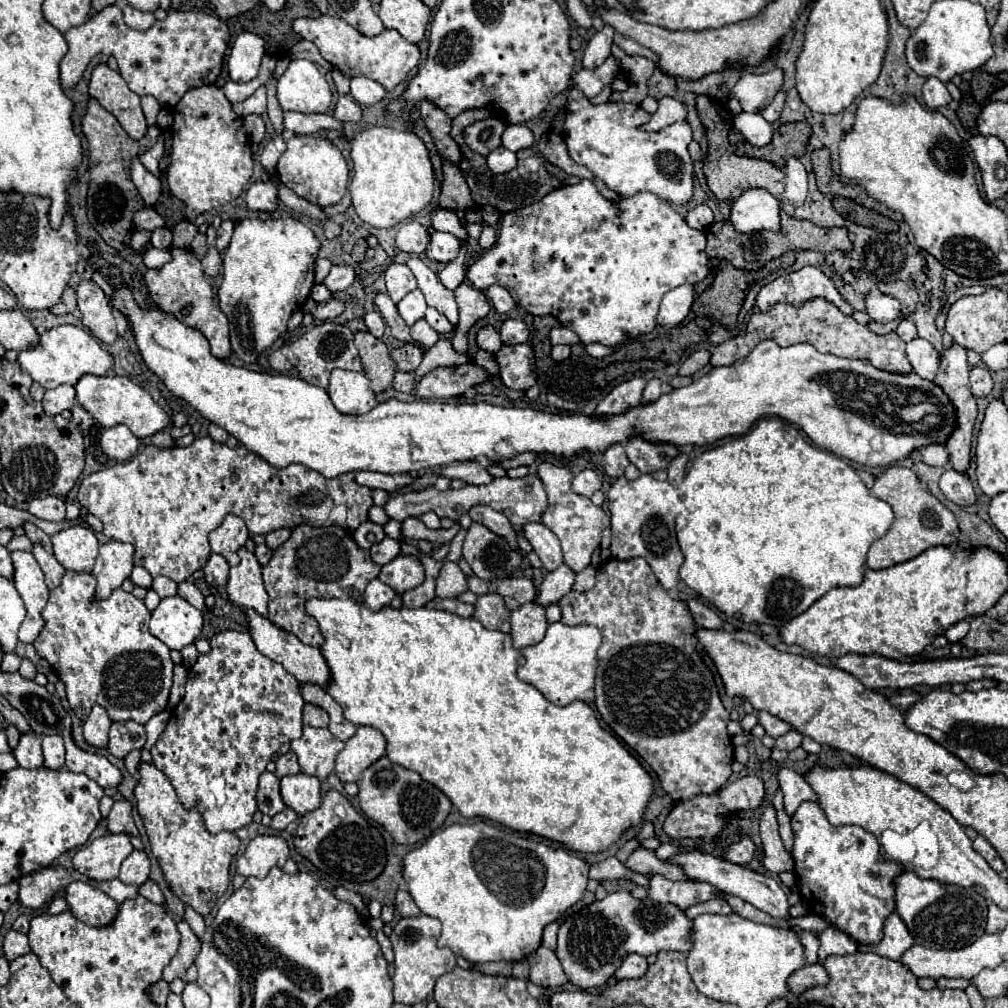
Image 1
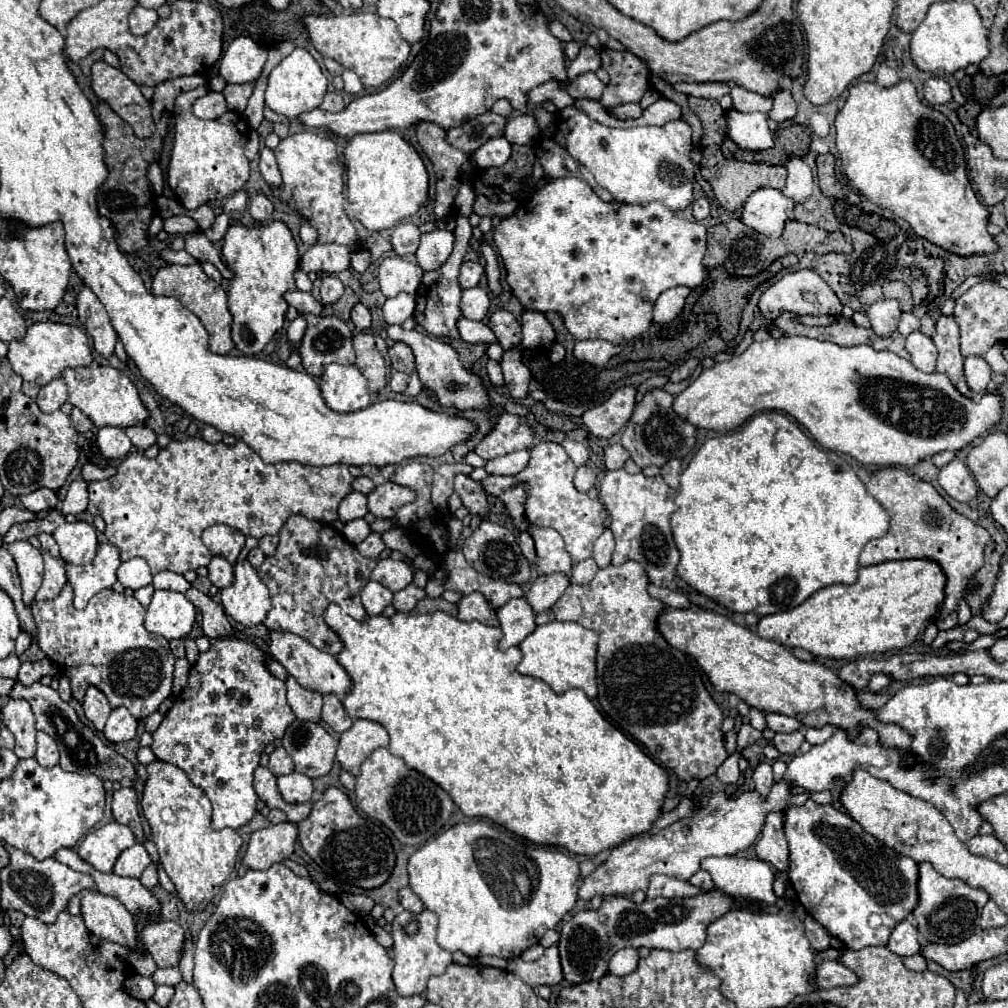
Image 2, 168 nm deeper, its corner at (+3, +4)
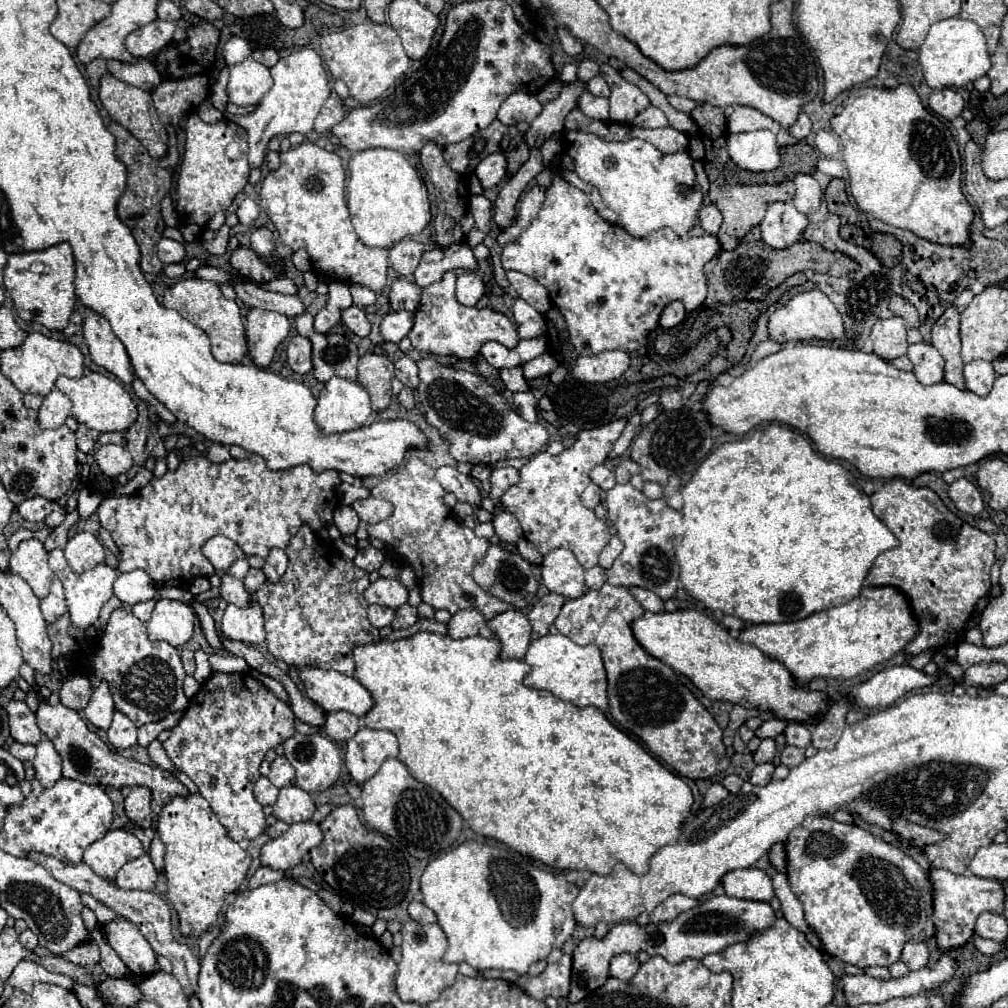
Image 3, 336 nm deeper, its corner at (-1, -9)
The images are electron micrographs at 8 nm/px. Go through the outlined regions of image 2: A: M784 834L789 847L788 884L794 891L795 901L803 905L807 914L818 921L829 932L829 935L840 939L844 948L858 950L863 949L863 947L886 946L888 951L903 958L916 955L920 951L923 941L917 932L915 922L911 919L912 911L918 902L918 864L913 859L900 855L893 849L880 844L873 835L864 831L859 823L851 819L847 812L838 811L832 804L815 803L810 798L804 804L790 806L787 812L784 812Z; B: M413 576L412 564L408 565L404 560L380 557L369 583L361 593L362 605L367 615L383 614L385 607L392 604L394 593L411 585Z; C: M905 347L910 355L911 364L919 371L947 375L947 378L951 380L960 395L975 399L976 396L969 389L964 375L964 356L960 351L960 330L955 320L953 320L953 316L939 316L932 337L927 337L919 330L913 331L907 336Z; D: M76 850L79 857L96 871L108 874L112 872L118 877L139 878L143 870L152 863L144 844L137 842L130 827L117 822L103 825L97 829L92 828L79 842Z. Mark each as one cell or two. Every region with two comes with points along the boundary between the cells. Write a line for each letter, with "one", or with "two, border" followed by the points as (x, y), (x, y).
A: two, border (910, 917), (903, 918), (892, 928), (886, 946)
B: two, border (370, 580), (373, 579), (380, 582), (393, 594)
C: two, border (931, 337), (937, 351), (936, 371)
D: two, border (138, 842), (129, 846), (116, 859), (112, 871)

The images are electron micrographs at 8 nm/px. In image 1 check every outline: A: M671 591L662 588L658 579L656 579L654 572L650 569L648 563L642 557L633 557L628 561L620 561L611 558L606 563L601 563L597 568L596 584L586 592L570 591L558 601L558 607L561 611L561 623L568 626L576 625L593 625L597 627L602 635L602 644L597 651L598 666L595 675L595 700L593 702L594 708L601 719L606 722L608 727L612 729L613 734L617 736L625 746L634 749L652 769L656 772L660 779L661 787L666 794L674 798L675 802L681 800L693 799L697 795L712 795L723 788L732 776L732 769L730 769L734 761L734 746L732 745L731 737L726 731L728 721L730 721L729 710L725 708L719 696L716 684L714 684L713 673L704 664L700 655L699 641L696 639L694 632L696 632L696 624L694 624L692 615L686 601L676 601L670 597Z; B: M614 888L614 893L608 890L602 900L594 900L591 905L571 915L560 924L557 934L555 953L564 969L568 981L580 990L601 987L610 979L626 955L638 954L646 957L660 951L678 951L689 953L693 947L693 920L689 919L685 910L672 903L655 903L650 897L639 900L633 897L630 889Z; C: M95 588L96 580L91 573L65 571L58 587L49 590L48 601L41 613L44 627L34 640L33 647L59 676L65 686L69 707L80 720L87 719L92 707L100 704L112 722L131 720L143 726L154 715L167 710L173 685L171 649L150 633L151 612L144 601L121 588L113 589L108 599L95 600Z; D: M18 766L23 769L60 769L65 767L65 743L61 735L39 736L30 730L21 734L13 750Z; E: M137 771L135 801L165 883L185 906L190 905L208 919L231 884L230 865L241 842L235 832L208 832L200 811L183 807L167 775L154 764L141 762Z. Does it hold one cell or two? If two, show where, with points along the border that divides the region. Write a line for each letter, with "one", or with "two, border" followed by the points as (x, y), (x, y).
A: one
B: one
C: one
D: two, border (41, 736), (40, 745), (44, 766)
E: one

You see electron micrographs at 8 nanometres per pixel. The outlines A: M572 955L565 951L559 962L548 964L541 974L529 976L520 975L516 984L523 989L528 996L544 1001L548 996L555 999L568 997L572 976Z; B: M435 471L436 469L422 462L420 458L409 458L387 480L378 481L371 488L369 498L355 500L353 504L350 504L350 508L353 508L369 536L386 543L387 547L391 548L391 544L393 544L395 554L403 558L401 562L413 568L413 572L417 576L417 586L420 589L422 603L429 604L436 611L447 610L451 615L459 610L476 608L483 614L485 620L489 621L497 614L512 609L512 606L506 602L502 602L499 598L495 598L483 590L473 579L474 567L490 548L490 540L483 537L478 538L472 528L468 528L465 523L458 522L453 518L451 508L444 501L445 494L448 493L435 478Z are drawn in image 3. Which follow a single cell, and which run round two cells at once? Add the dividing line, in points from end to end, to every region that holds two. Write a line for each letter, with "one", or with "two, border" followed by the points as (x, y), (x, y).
A: one
B: two, border (370, 495), (384, 498), (391, 505), (391, 512), (384, 519), (365, 526)

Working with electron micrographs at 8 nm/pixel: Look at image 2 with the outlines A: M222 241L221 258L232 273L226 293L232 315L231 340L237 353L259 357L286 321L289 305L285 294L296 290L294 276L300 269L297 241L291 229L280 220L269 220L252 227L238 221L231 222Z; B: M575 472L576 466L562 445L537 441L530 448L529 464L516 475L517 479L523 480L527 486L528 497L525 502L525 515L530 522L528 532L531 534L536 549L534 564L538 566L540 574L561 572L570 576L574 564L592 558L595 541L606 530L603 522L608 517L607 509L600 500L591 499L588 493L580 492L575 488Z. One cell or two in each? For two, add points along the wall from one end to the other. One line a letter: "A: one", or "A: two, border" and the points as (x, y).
A: one
B: two, border (530, 524), (551, 527), (562, 538), (564, 548), (573, 564)

